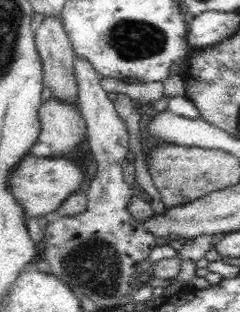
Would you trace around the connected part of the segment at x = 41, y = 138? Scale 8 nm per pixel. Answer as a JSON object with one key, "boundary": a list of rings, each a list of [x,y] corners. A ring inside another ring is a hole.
{"boundary":[[[51,96],[37,109],[39,134],[25,154],[36,157],[73,157],[87,138],[87,123],[77,100],[69,103]]]}

